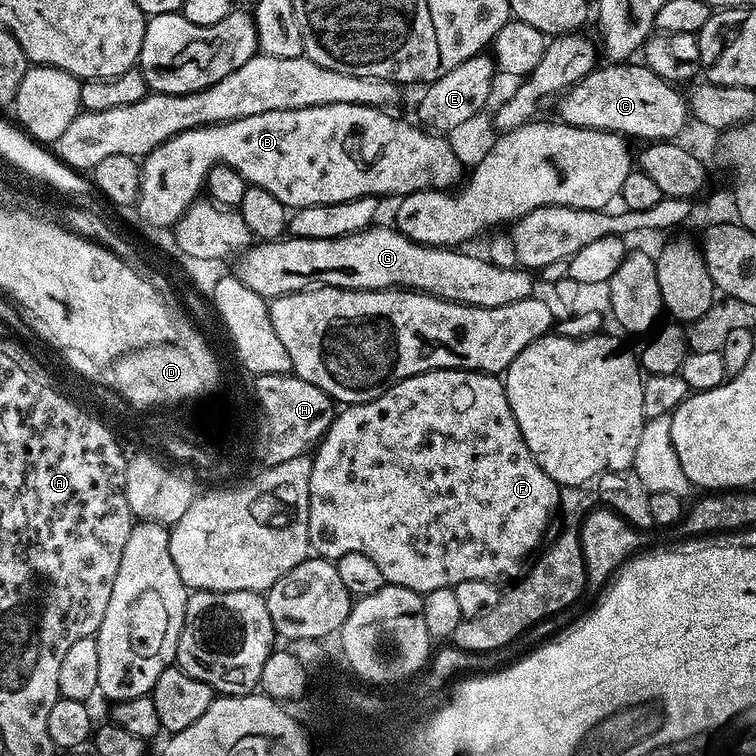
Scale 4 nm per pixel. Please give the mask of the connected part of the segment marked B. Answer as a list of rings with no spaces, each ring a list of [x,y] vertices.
[[[331,104],[330,106],[306,106],[298,110],[270,110],[268,113],[254,114],[252,117],[242,117],[240,120],[226,121],[222,124],[210,124],[207,127],[186,130],[176,137],[162,142],[153,150],[143,157],[140,165],[140,196],[136,199],[135,211],[140,211],[140,216],[146,223],[150,224],[153,229],[171,229],[188,211],[192,204],[195,204],[198,197],[205,191],[207,175],[216,164],[225,164],[232,167],[238,174],[247,181],[251,187],[270,190],[278,202],[282,202],[290,210],[302,209],[304,207],[318,206],[326,203],[342,203],[347,200],[360,199],[363,196],[375,196],[384,198],[384,196],[396,196],[403,198],[414,194],[415,192],[442,192],[452,190],[461,183],[462,165],[455,147],[452,148],[447,144],[443,135],[437,134],[431,130],[425,130],[415,123],[407,124],[404,120],[399,120],[396,116],[391,116],[391,111],[384,108],[371,108],[361,104]]]

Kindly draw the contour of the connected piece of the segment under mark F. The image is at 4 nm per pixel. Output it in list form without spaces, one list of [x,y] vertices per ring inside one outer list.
[[[439,368],[406,378],[386,389],[378,398],[347,405],[343,411],[337,415],[312,456],[308,542],[317,557],[335,562],[346,554],[366,554],[366,558],[370,558],[370,562],[375,562],[378,570],[382,570],[385,584],[397,584],[421,594],[439,588],[455,588],[458,582],[467,579],[501,582],[500,580],[508,580],[511,576],[519,577],[525,571],[524,559],[541,547],[540,539],[548,528],[548,519],[552,512],[554,516],[557,511],[560,488],[549,478],[546,470],[538,466],[534,454],[530,454],[522,438],[522,430],[518,430],[514,410],[510,410],[504,382],[499,375],[467,372],[461,368]]]

